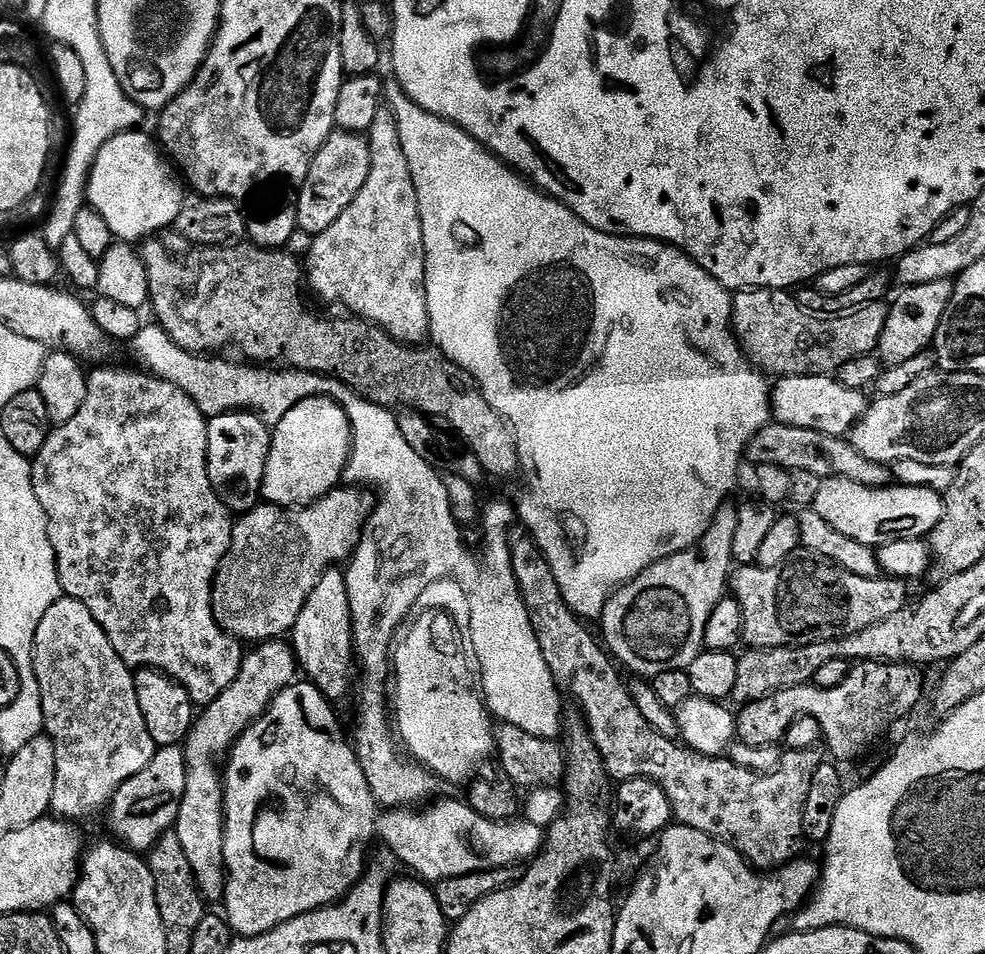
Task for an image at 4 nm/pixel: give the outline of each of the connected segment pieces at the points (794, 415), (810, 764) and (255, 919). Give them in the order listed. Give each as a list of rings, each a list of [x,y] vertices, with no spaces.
[[[835,375],[782,376],[771,385],[772,414],[775,423],[802,426],[806,430],[822,430],[822,434],[847,437],[868,413],[870,400],[865,393],[842,386]]]
[[[522,534],[517,540],[515,537],[511,546],[512,573],[520,583],[520,596],[530,614],[530,622],[534,626],[534,634],[542,650],[542,658],[546,658],[546,666],[557,685],[562,686],[565,693],[568,691],[576,699],[575,707],[584,713],[584,720],[592,731],[609,777],[616,782],[630,778],[646,778],[658,782],[658,786],[662,786],[662,790],[666,790],[666,796],[670,798],[675,823],[702,830],[702,834],[738,850],[738,854],[742,854],[757,870],[775,870],[797,859],[799,852],[796,851],[804,840],[802,810],[806,810],[810,781],[814,778],[818,766],[825,763],[825,753],[819,747],[785,751],[772,771],[755,772],[753,768],[743,768],[741,764],[734,763],[731,758],[703,756],[683,743],[662,738],[662,734],[658,734],[658,730],[654,730],[654,726],[650,726],[650,722],[642,718],[638,706],[634,706],[634,698],[630,698],[628,693],[628,684],[620,677],[621,669],[617,661],[609,655],[597,637],[595,640],[588,633],[589,625],[564,601],[563,590],[555,580],[545,549],[540,548],[528,534]]]
[[[310,682],[291,684],[284,692],[278,693],[272,699],[272,705],[264,715],[259,716],[249,728],[236,739],[236,744],[226,757],[226,765],[222,775],[224,778],[224,865],[228,867],[228,885],[222,901],[228,925],[232,927],[237,937],[261,936],[274,930],[280,924],[290,922],[307,912],[316,912],[335,904],[348,895],[348,891],[360,881],[366,867],[364,847],[376,836],[376,819],[380,812],[376,795],[372,792],[372,784],[368,781],[368,772],[356,759],[358,753],[344,737],[340,729],[340,720],[336,717],[333,705]]]

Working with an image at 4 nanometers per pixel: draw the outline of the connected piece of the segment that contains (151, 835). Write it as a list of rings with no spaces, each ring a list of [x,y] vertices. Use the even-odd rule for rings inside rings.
[[[183,747],[159,749],[150,766],[134,774],[134,778],[126,781],[114,794],[106,812],[108,824],[112,827],[111,835],[123,847],[130,848],[133,852],[147,853],[156,843],[156,839],[175,825],[182,794],[186,790],[187,773]]]

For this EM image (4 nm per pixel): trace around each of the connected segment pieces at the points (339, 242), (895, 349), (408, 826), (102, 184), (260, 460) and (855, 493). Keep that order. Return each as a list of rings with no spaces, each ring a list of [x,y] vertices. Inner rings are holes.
[[[381,106],[366,139],[370,146],[370,172],[366,186],[358,190],[358,198],[342,210],[338,222],[330,230],[311,237],[306,259],[306,284],[320,300],[328,304],[341,304],[344,310],[362,320],[369,320],[379,328],[385,328],[400,344],[420,346],[429,339],[428,299],[426,298],[426,262],[422,218],[418,214],[418,194],[414,190],[414,178],[410,178],[410,166],[402,150],[402,138],[398,134],[398,122],[391,108]]]
[[[953,281],[926,282],[926,286],[901,287],[896,301],[888,304],[886,330],[882,330],[878,355],[881,364],[898,366],[898,362],[906,362],[914,358],[914,354],[922,354],[933,347],[938,326],[950,306]]]
[[[463,799],[440,800],[421,812],[408,812],[412,810],[404,806],[396,806],[391,810],[393,812],[384,816],[387,851],[394,854],[403,867],[405,864],[413,868],[408,870],[425,882],[439,882],[475,872],[489,872],[495,868],[520,866],[535,858],[544,847],[545,829],[523,818],[511,822],[482,818],[482,814],[475,812]]]
[[[133,130],[110,138],[110,142],[102,146],[92,167],[92,173],[88,176],[86,200],[95,212],[106,218],[106,226],[110,226],[112,235],[117,241],[143,242],[160,234],[163,228],[171,229],[175,225],[185,195],[181,177],[174,171],[173,165],[166,159],[157,141],[153,137],[151,140],[144,130]]]
[[[227,412],[208,420],[206,454],[210,486],[214,486],[214,494],[218,494],[229,512],[243,514],[261,503],[260,487],[268,469],[272,434],[273,429],[264,417],[254,412]]]
[[[830,478],[820,481],[814,507],[824,521],[830,522],[834,530],[846,534],[846,538],[854,538],[854,542],[879,549],[882,544],[898,542],[902,538],[931,537],[934,526],[942,522],[944,498],[932,488],[905,484],[871,488],[846,478]]]

